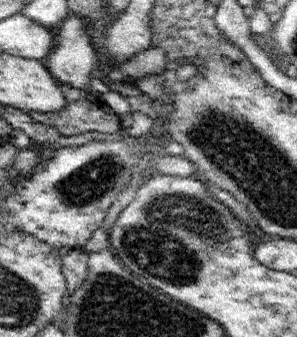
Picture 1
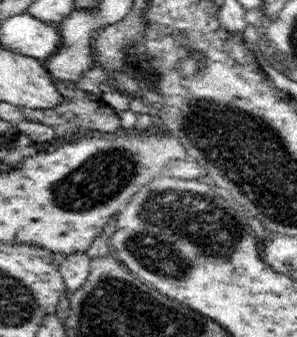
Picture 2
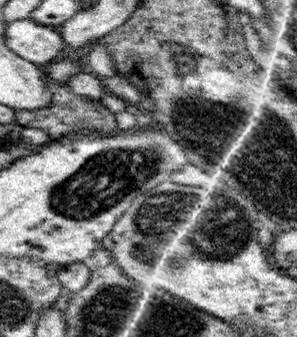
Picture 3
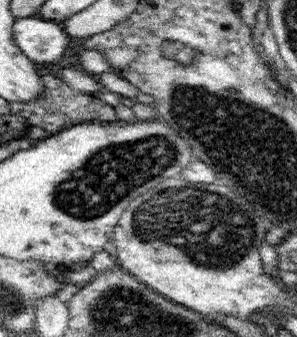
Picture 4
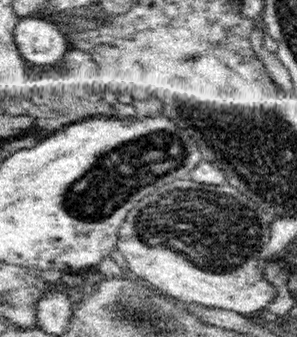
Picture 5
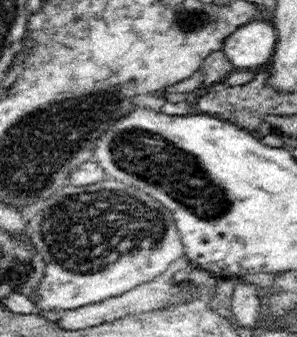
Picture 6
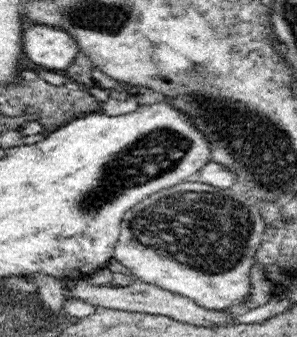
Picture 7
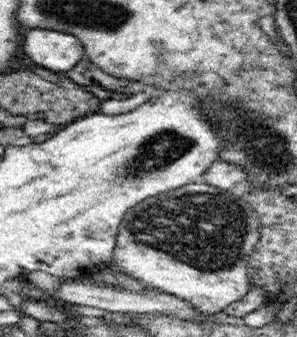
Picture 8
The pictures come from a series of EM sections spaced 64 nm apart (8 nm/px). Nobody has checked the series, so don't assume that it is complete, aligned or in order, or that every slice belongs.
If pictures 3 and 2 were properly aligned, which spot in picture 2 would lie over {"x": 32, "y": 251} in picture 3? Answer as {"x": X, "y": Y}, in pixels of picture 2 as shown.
{"x": 34, "y": 247}

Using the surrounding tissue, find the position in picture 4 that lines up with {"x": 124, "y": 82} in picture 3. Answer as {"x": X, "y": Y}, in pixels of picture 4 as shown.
{"x": 126, "y": 78}

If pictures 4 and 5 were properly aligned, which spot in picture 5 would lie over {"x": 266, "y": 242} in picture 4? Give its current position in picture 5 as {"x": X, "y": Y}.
{"x": 269, "y": 242}

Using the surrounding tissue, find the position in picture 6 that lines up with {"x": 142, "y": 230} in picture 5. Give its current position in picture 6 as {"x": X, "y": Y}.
{"x": 157, "y": 230}

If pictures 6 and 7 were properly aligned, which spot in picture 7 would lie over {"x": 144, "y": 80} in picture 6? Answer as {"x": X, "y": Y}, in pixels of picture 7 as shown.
{"x": 152, "y": 80}

